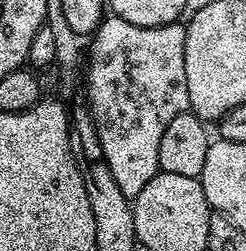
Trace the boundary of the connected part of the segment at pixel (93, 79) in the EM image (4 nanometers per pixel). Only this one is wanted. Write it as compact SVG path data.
M115 16L105 17L100 23L95 34L91 37L92 47L86 50L86 74L88 70L88 99L86 105L88 111L92 113L94 120L94 128L98 132L98 140L102 144L102 156L106 156L106 164L110 166L110 173L114 176L115 183L118 188L122 188L122 196L126 196L130 200L134 200L138 196L138 192L142 192L142 188L146 188L146 184L150 184L150 180L160 170L158 164L158 144L162 144L162 132L166 132L166 127L170 124L170 120L174 120L174 116L189 113L188 105L188 89L186 88L186 32L187 25L183 21L177 20L166 24L165 26L155 26L154 28L146 28L138 24L130 24L130 20L122 20Z

